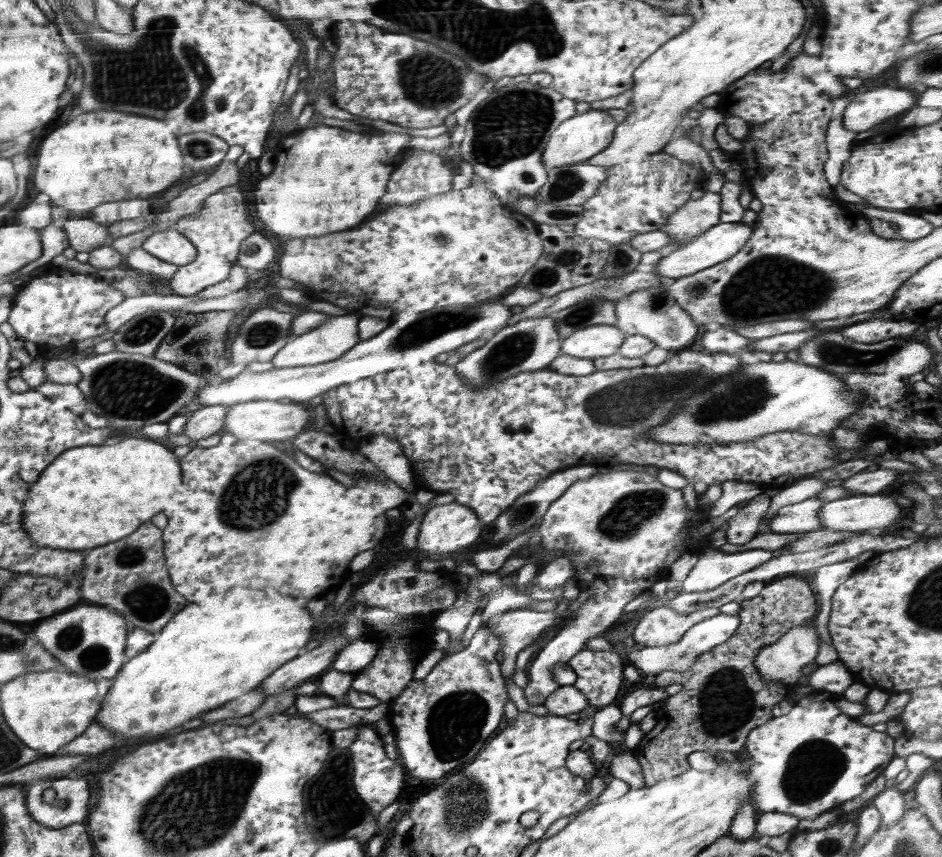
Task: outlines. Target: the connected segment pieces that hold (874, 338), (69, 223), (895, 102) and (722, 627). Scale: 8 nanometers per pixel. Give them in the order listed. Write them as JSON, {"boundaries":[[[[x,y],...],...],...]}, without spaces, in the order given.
{"boundaries":[[[[872,319],[860,321],[843,327],[840,333],[846,338],[858,340],[864,344],[874,344],[894,338],[894,336],[907,337],[915,330],[915,324],[908,321],[896,321],[894,319]]],[[[90,216],[67,219],[63,231],[67,234],[69,247],[76,252],[89,253],[113,238],[105,225],[94,222]]],[[[882,86],[854,98],[843,108],[842,126],[846,130],[864,132],[877,128],[878,122],[894,114],[905,113],[917,104],[918,94],[912,87]]],[[[719,612],[717,616],[702,620],[698,625],[692,626],[686,634],[682,635],[682,638],[674,644],[667,644],[657,647],[644,647],[641,650],[633,649],[632,652],[628,652],[625,662],[633,665],[638,672],[641,672],[644,676],[648,674],[658,674],[666,670],[675,670],[676,672],[684,672],[691,668],[696,662],[697,656],[703,655],[708,652],[710,648],[714,648],[717,644],[729,639],[734,632],[738,629],[740,619],[738,616],[730,616]]]]}

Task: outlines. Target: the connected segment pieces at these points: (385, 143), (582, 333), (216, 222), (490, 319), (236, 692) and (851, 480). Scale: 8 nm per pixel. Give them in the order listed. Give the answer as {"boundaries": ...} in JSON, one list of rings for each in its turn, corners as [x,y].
{"boundaries":[[[[309,125],[302,134],[294,136],[290,133],[282,139],[275,154],[274,172],[260,180],[255,189],[255,214],[268,230],[286,238],[302,238],[302,236],[322,236],[330,232],[340,232],[362,222],[378,204],[378,200],[386,194],[386,184],[396,166],[394,158],[400,151],[409,148],[408,134],[382,132],[380,136],[362,136],[356,132],[348,132],[342,128]]],[[[595,324],[581,327],[568,338],[562,339],[561,350],[564,355],[594,360],[616,353],[624,342],[625,335],[615,325]]],[[[238,183],[226,186],[208,196],[200,211],[184,216],[174,224],[174,229],[195,244],[197,257],[190,264],[178,267],[168,281],[167,286],[173,294],[193,296],[229,277],[232,266],[237,262],[240,244],[254,232],[254,226],[246,219],[247,209],[243,201],[244,195]]],[[[499,300],[434,307],[423,313],[407,310],[382,332],[359,342],[336,360],[317,365],[273,368],[261,373],[244,370],[240,374],[231,376],[230,380],[203,386],[193,401],[202,406],[232,405],[251,400],[279,401],[282,398],[288,398],[293,402],[306,402],[332,388],[352,384],[366,376],[376,376],[376,374],[384,374],[390,370],[418,366],[424,361],[434,359],[442,352],[450,353],[460,346],[476,340],[482,333],[501,331],[507,326],[509,318],[515,311],[516,309],[504,306]]],[[[236,587],[211,594],[200,603],[188,603],[172,617],[166,628],[157,633],[158,638],[155,638],[152,646],[148,646],[148,650],[126,660],[120,669],[120,676],[114,677],[114,684],[104,700],[104,708],[100,708],[98,722],[110,728],[119,739],[160,736],[186,720],[192,720],[254,690],[278,666],[296,658],[314,644],[310,640],[314,626],[316,622],[310,618],[304,606],[278,592]]],[[[877,469],[860,471],[842,482],[842,487],[855,495],[874,495],[894,486],[898,480],[898,470]]]]}

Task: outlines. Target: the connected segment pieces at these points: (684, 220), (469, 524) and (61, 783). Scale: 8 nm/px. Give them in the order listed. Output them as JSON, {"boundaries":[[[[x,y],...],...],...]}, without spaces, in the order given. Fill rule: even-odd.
{"boundaries":[[[[704,191],[704,195],[697,200],[688,199],[680,210],[668,217],[668,222],[659,229],[675,238],[675,243],[670,243],[659,250],[662,256],[688,244],[698,235],[706,232],[720,222],[720,195]]],[[[456,502],[434,506],[422,518],[417,549],[428,554],[468,551],[483,531],[484,524],[472,509]]],[[[62,778],[54,782],[34,784],[27,791],[27,809],[36,822],[48,828],[70,827],[74,822],[82,822],[88,816],[90,790],[84,778]],[[52,788],[56,798],[50,804],[42,801],[42,792]]]]}

